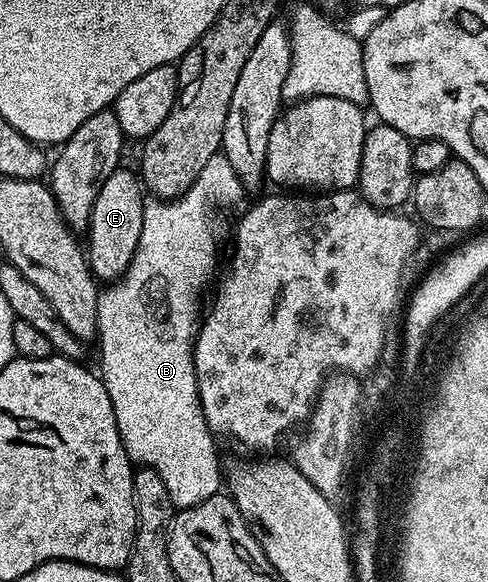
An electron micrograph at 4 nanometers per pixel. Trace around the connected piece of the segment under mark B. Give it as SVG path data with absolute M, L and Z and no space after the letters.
M222 153L209 157L209 161L205 165L205 169L201 169L201 173L197 177L197 181L193 181L191 188L186 191L184 195L179 196L178 199L157 199L154 197L148 198L143 205L143 224L141 225L141 241L137 241L137 249L133 253L133 261L129 261L129 265L125 269L125 273L114 281L108 282L106 286L100 290L99 300L97 301L97 325L99 326L99 334L97 336L97 344L99 343L99 367L101 372L101 378L105 389L109 393L109 401L113 401L113 413L115 414L115 420L117 421L117 433L121 437L121 445L125 449L125 453L131 458L132 464L139 467L151 467L154 471L161 476L161 481L165 481L165 489L169 489L169 497L176 508L182 509L186 507L196 506L198 503L205 501L209 497L213 497L215 494L221 491L221 467L219 471L219 451L215 448L217 443L216 436L211 434L209 425L205 421L205 413L203 412L203 406L199 400L199 390L197 389L197 373L195 372L195 336L197 334L197 324L201 319L201 311L199 315L199 298L203 295L203 286L211 279L211 274L215 271L215 231L211 228L211 214L215 211L215 203L235 203L239 198L245 195L245 190L242 182L238 179L237 173L233 171L233 165L229 165L229 161L222 155Z

